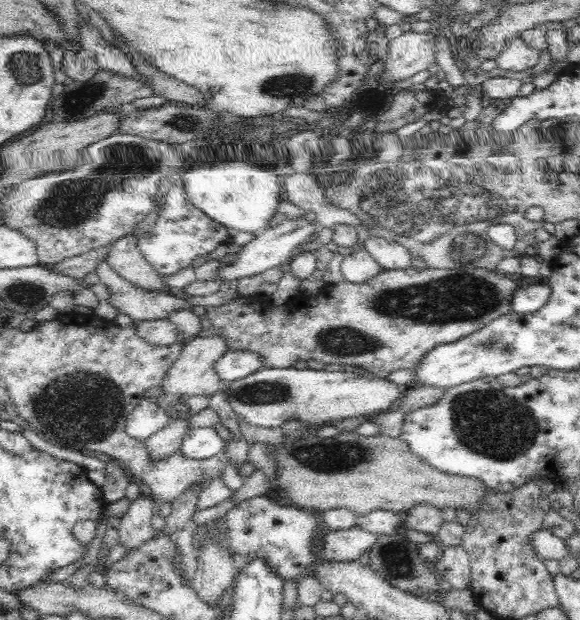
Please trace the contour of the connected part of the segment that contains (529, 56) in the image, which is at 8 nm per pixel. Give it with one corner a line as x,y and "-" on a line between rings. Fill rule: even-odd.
516,35
510,39
506,47
497,55
498,69
504,71
528,71
538,63
539,51
532,49

